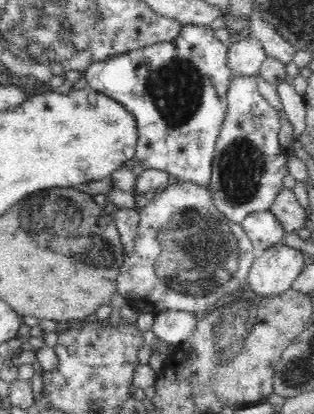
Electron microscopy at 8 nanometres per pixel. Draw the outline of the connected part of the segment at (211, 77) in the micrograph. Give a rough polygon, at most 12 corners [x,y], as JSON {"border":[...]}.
{"border":[[211,27],[95,62],[136,158],[211,192],[233,78]]}

